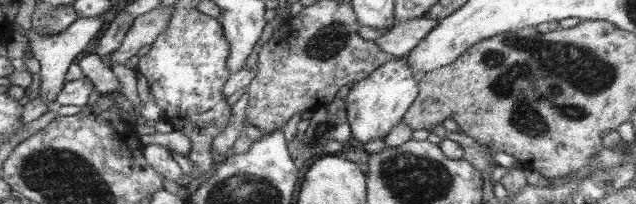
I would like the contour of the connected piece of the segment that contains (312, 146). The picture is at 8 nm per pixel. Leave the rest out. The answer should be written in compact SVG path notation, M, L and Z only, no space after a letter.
M345 98L319 108L309 121L307 131L297 134L291 143L298 168L313 164L315 160L326 156L324 147L327 141L339 141L348 146L348 141L353 136L347 121Z

